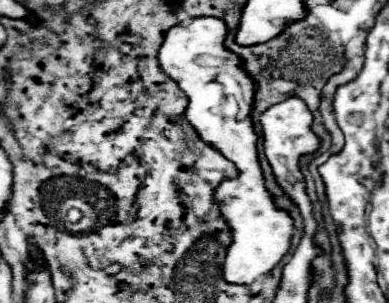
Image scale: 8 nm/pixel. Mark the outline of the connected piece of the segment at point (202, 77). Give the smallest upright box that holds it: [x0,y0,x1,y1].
[159,18,293,284]

